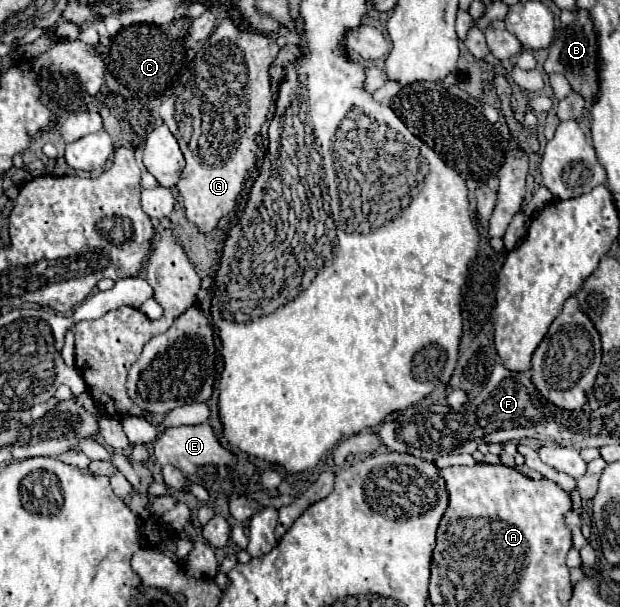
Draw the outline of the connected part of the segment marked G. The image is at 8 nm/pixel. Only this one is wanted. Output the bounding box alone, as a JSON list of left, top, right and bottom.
[159,18,279,232]

